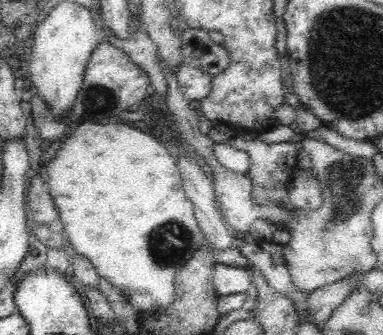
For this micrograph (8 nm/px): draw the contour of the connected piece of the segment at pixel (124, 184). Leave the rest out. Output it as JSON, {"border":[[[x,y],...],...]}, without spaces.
{"border":[[[83,121],[78,125],[77,129],[71,133],[71,137],[63,141],[63,145],[61,145],[61,149],[57,151],[57,155],[53,157],[53,161],[49,161],[49,163],[44,166],[47,171],[45,182],[48,187],[48,192],[49,195],[51,195],[51,199],[53,199],[55,208],[57,208],[57,216],[60,217],[63,225],[61,232],[67,235],[67,239],[69,243],[71,243],[75,253],[79,253],[86,259],[89,259],[95,267],[96,273],[100,277],[107,279],[111,285],[115,285],[115,287],[127,297],[129,304],[133,306],[133,309],[138,313],[138,317],[149,312],[154,312],[159,308],[166,308],[175,302],[176,292],[174,281],[177,273],[191,260],[193,253],[195,253],[201,245],[211,250],[217,264],[249,269],[247,259],[239,252],[238,247],[231,247],[228,250],[217,250],[215,246],[209,247],[207,236],[203,234],[203,230],[201,230],[199,224],[197,224],[193,204],[187,199],[185,190],[183,189],[180,171],[176,166],[175,159],[170,156],[165,146],[158,140],[153,139],[150,134],[143,133],[143,131],[139,131],[139,129],[133,129],[133,127],[129,127],[129,125],[113,125],[113,123],[103,125]]]}

